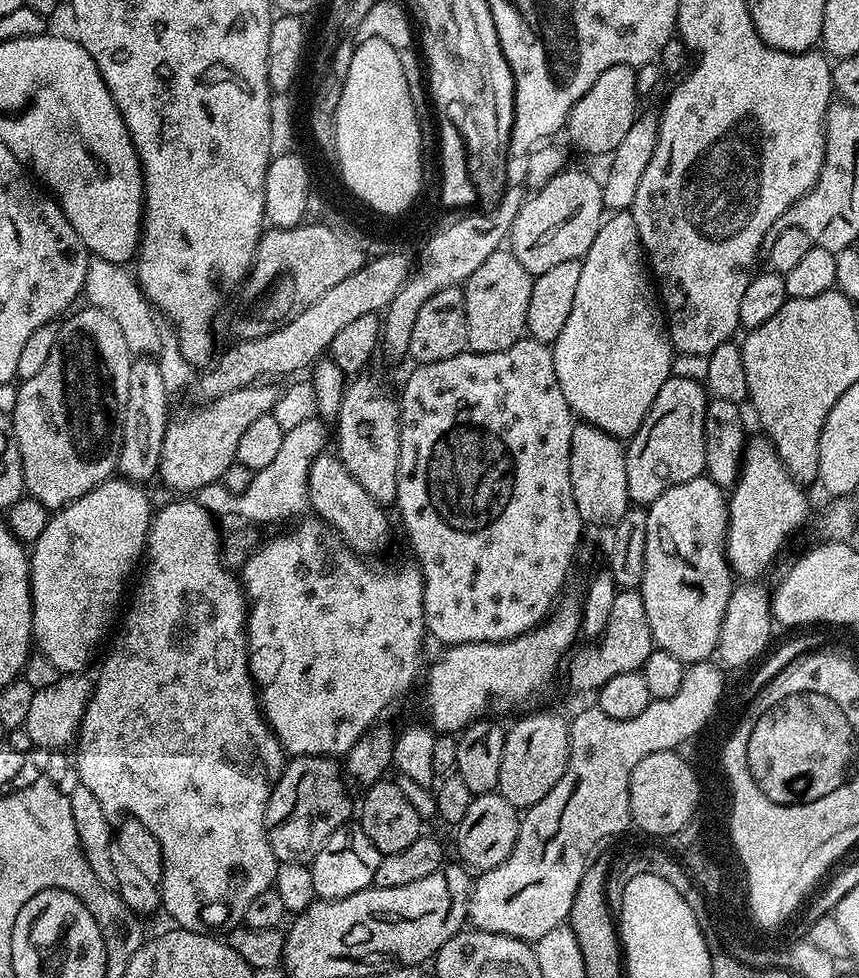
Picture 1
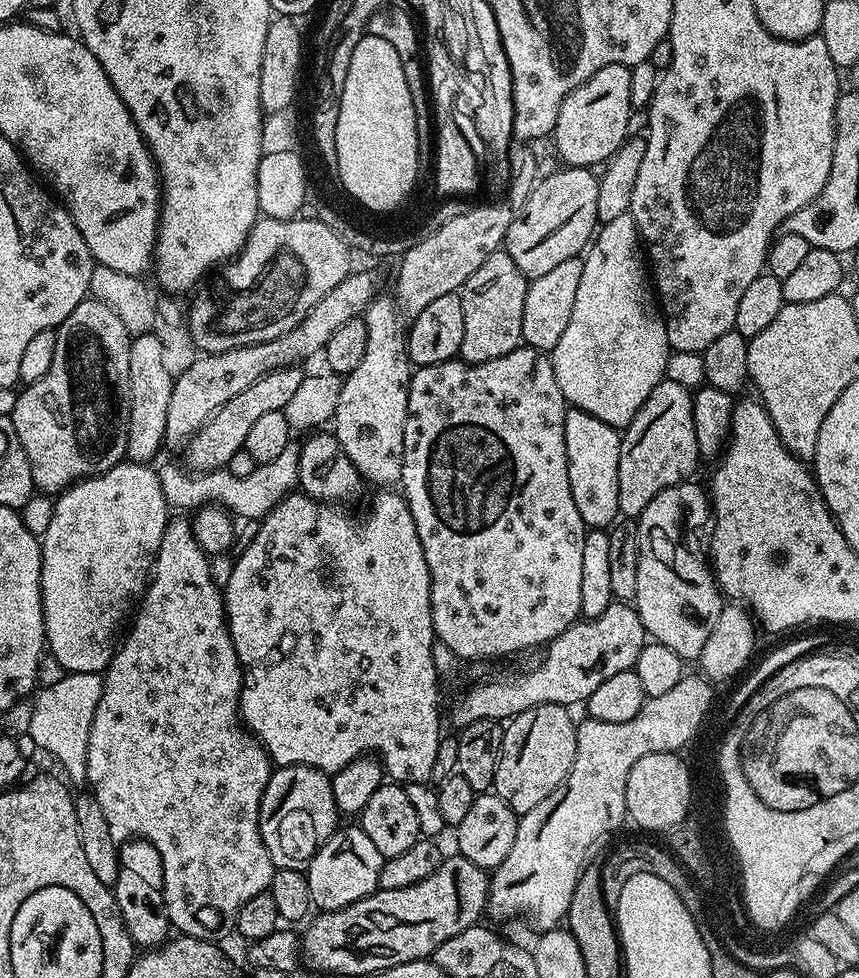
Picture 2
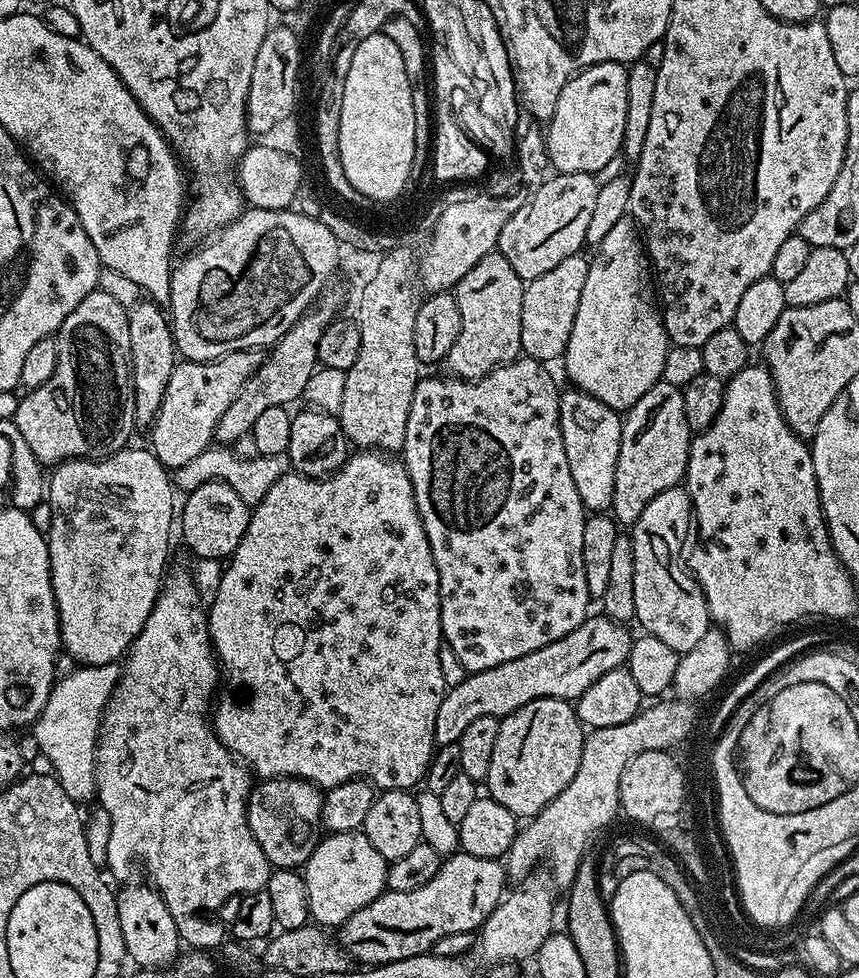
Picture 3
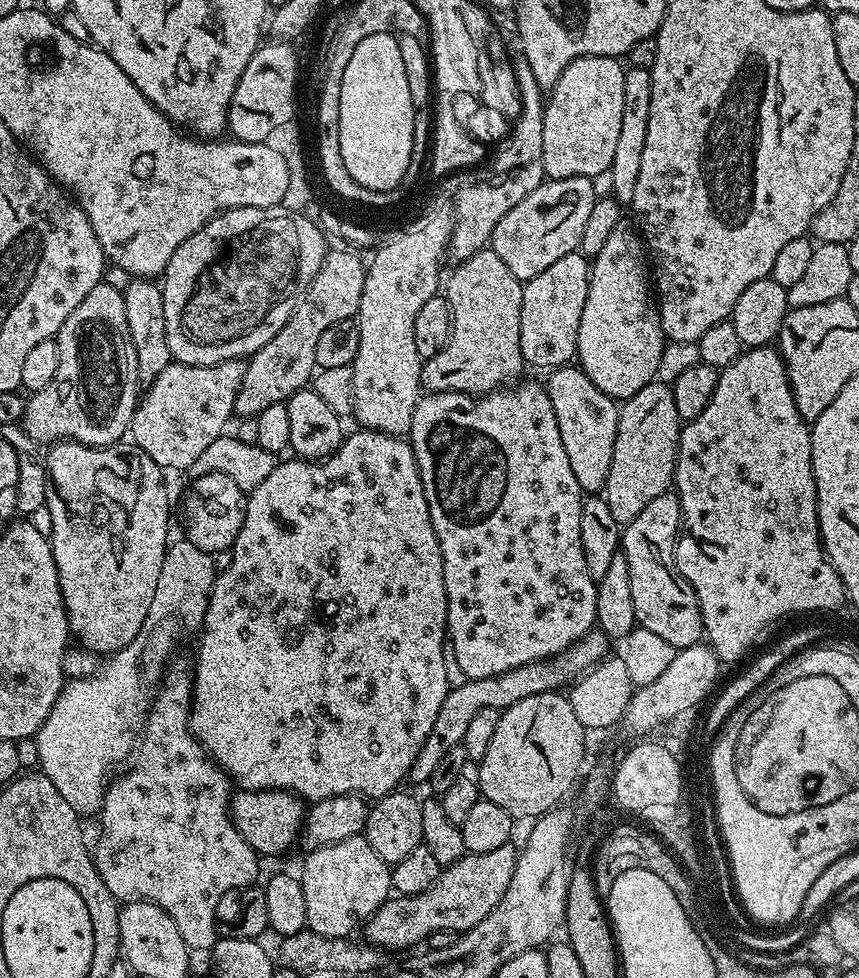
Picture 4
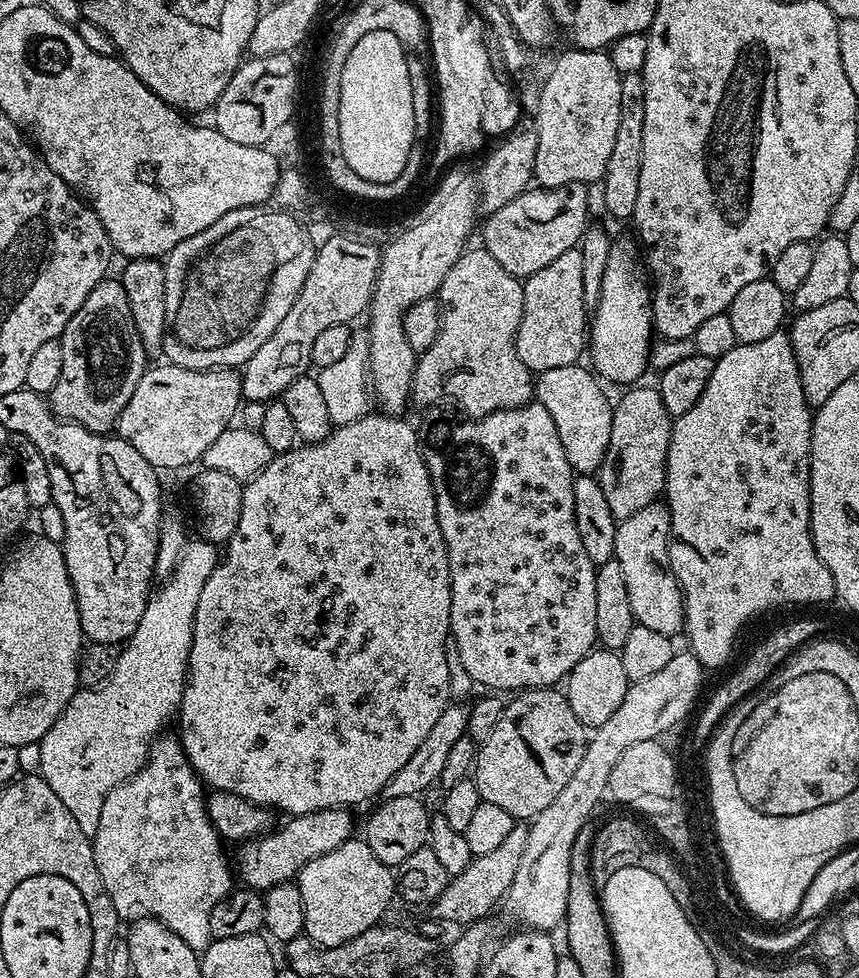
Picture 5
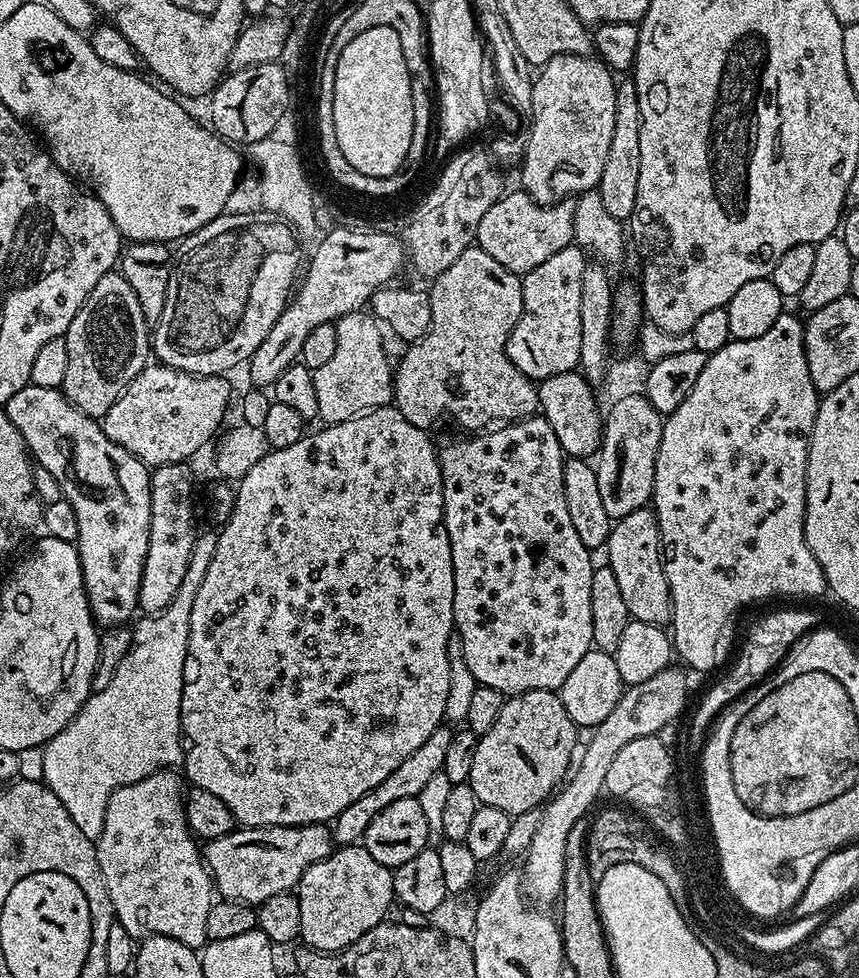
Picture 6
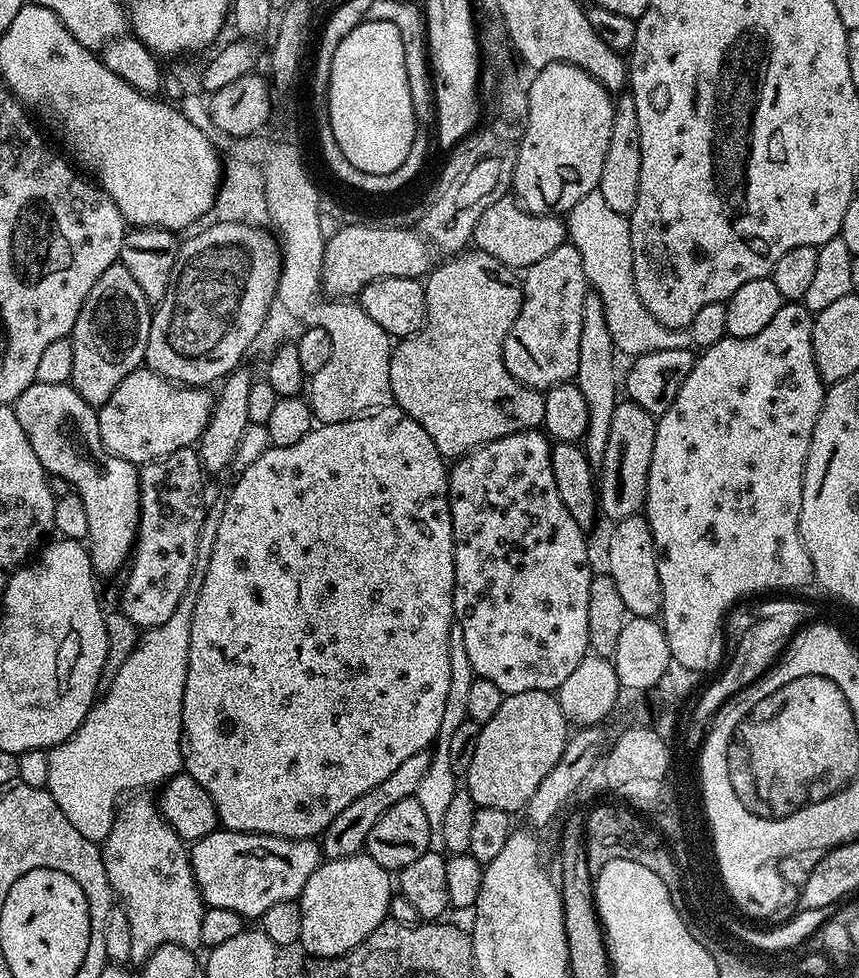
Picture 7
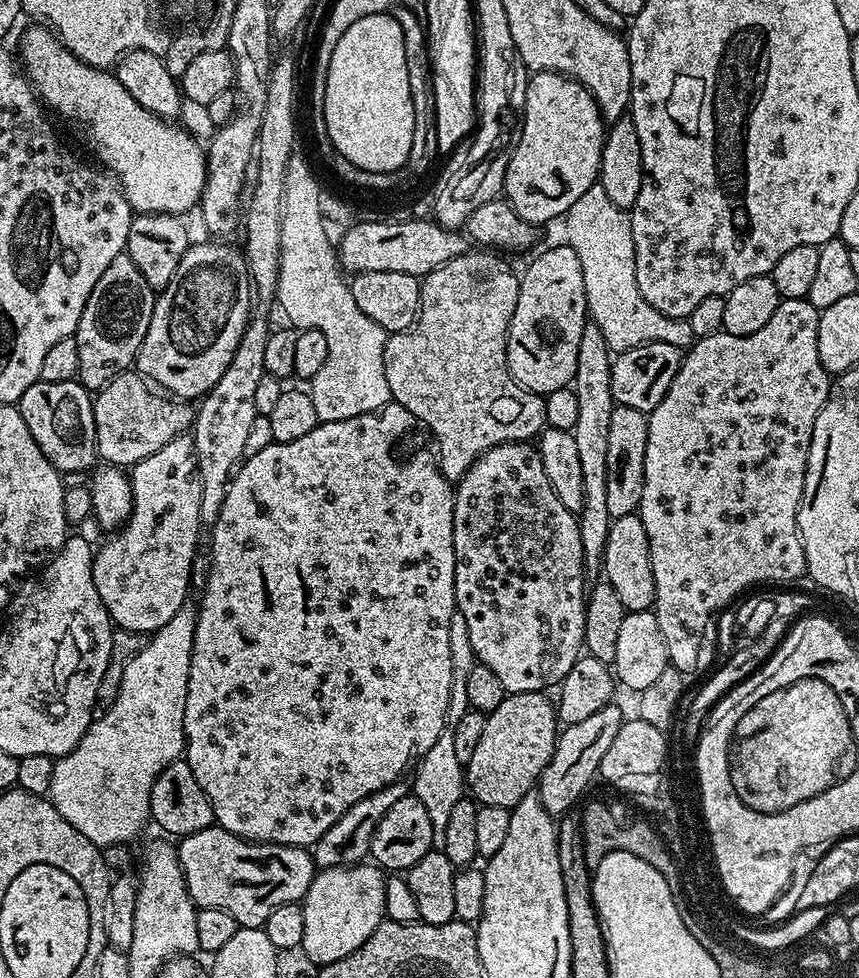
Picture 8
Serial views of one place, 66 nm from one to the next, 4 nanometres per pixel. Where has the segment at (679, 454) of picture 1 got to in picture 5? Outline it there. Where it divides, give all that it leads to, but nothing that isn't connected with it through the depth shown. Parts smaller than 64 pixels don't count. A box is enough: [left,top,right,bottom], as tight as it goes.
[598,386,674,521]

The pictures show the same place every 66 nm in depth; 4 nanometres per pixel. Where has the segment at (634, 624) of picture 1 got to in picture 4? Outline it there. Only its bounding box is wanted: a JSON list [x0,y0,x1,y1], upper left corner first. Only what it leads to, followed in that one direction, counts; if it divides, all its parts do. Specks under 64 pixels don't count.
[408,630,610,785]

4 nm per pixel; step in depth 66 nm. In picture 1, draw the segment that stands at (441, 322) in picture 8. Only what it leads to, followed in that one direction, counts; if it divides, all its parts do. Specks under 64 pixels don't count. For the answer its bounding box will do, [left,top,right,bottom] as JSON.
[464,250,534,352]

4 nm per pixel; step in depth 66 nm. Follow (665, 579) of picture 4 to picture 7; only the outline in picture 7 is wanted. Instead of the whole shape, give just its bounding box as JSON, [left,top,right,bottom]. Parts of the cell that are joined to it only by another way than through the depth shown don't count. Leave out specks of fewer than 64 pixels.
[607,514,662,617]

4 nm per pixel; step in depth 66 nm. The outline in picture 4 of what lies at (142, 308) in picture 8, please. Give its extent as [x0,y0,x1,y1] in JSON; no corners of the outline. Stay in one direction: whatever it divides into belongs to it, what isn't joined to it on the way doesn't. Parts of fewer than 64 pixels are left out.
[22,282,142,448]

